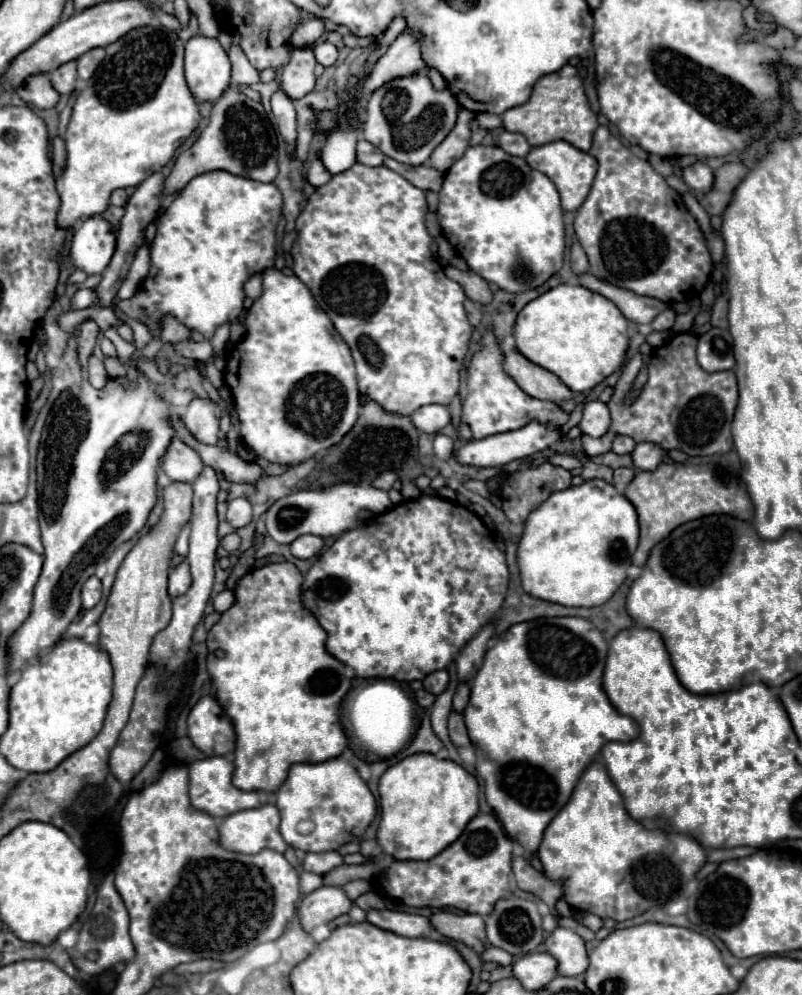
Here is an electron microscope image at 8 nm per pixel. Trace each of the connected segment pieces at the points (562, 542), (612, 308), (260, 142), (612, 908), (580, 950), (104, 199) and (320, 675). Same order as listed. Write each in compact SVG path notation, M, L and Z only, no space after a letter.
M592 479L592 481L584 481L578 487L568 487L568 489L556 491L540 507L536 507L524 523L524 533L518 541L518 553L516 553L522 589L532 597L552 601L552 603L560 603L560 605L566 605L566 607L596 607L596 605L602 605L614 595L614 591L626 579L626 569L630 567L630 557L632 557L636 545L638 545L638 515L634 513L634 505L630 505L630 501L626 501L626 497L622 497L622 493L618 493L610 483L606 483L602 479Z
M558 285L530 301L514 321L518 351L554 373L570 391L584 393L620 369L628 349L628 321L612 301L582 285Z
M238 43L232 45L232 49L228 51L228 57L230 57L230 63L232 63L232 79L230 79L230 85L226 87L226 91L222 93L222 97L212 105L210 121L202 129L200 137L194 141L194 145L190 147L190 151L182 151L178 155L178 159L174 163L174 169L164 179L162 195L174 195L174 193L178 193L180 189L184 189L190 183L190 179L194 179L196 175L208 173L208 171L228 171L232 175L254 179L254 181L262 181L262 183L270 183L278 175L278 141L276 141L276 131L272 129L272 125L270 125L270 121L266 117L264 107L260 103L256 103L256 101L248 99L240 91L240 85L250 85L246 79L258 79L260 73L250 65L248 57L242 53L242 49L240 49Z
M594 761L586 767L572 791L572 797L546 827L542 843L538 847L538 857L548 879L562 879L562 897L572 909L594 913L602 919L610 917L614 921L632 919L652 907L660 907L668 901L678 899L682 887L694 879L694 873L706 861L706 853L698 845L698 841L694 841L694 837L650 831L634 821L624 809L622 795L610 781L606 767L600 761Z
M556 927L544 941L548 953L556 959L558 975L576 977L588 969L588 955L584 939L572 929Z
M138 27L104 47L106 57L76 97L70 123L64 135L66 165L56 177L60 195L58 227L68 229L82 217L102 215L108 209L110 193L118 187L136 187L152 173L160 171L186 137L198 127L198 103L184 81L184 43L174 31L164 27Z
M288 561L272 563L272 565L262 567L262 569L250 571L248 575L244 575L238 581L238 585L234 589L236 603L226 613L222 613L220 621L208 631L208 649L210 649L210 655L208 655L208 673L210 673L212 683L216 687L216 699L222 705L222 709L226 711L226 715L230 717L230 721L234 725L234 731L236 731L232 785L238 787L238 789L242 789L242 791L268 791L268 793L276 791L284 783L290 765L294 765L294 763L322 763L322 761L340 757L340 753L346 749L346 735L344 735L344 731L340 727L338 707L340 707L340 701L344 699L344 695L350 689L348 669L338 659L334 659L332 655L326 653L326 647L324 647L324 643L326 643L326 631L320 627L320 623L316 621L316 617L308 609L302 607L300 585L302 585L302 573L298 571L298 567L294 563L288 563Z

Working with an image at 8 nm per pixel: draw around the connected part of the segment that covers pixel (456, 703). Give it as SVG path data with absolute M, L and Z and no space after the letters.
M468 683L466 685L458 685L458 689L456 689L456 695L454 695L454 701L452 701L452 709L456 711L456 713L462 713L464 711L464 707L468 705L468 697L470 697L470 687L468 687Z

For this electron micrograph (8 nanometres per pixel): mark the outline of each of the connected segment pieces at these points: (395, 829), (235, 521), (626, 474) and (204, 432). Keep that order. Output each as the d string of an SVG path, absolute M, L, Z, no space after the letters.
M414 753L388 767L378 781L378 793L382 811L376 839L382 851L398 861L436 857L442 849L446 849L446 845L460 837L466 823L478 813L478 781L458 763L450 759L438 759L432 753Z
M238 497L238 499L232 499L228 501L228 511L226 511L226 521L234 527L234 529L240 529L240 527L246 527L252 519L252 505L248 499L244 497Z
M616 469L614 471L614 487L622 491L634 477L634 469Z
M192 399L182 413L182 419L186 421L186 427L194 433L194 437L198 437L198 441L206 445L218 443L220 429L210 399Z

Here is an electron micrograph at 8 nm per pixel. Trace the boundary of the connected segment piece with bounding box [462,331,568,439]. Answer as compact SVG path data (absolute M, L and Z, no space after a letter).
M486 331L482 339L482 349L472 357L466 385L468 385L468 397L462 403L462 419L470 425L474 439L484 439L488 435L514 431L528 425L534 419L542 423L554 423L558 427L566 425L568 421L568 415L562 413L554 403L540 401L522 393L522 389L518 389L518 385L514 385L514 381L510 381L510 377L502 373L502 349L496 345L492 331Z

